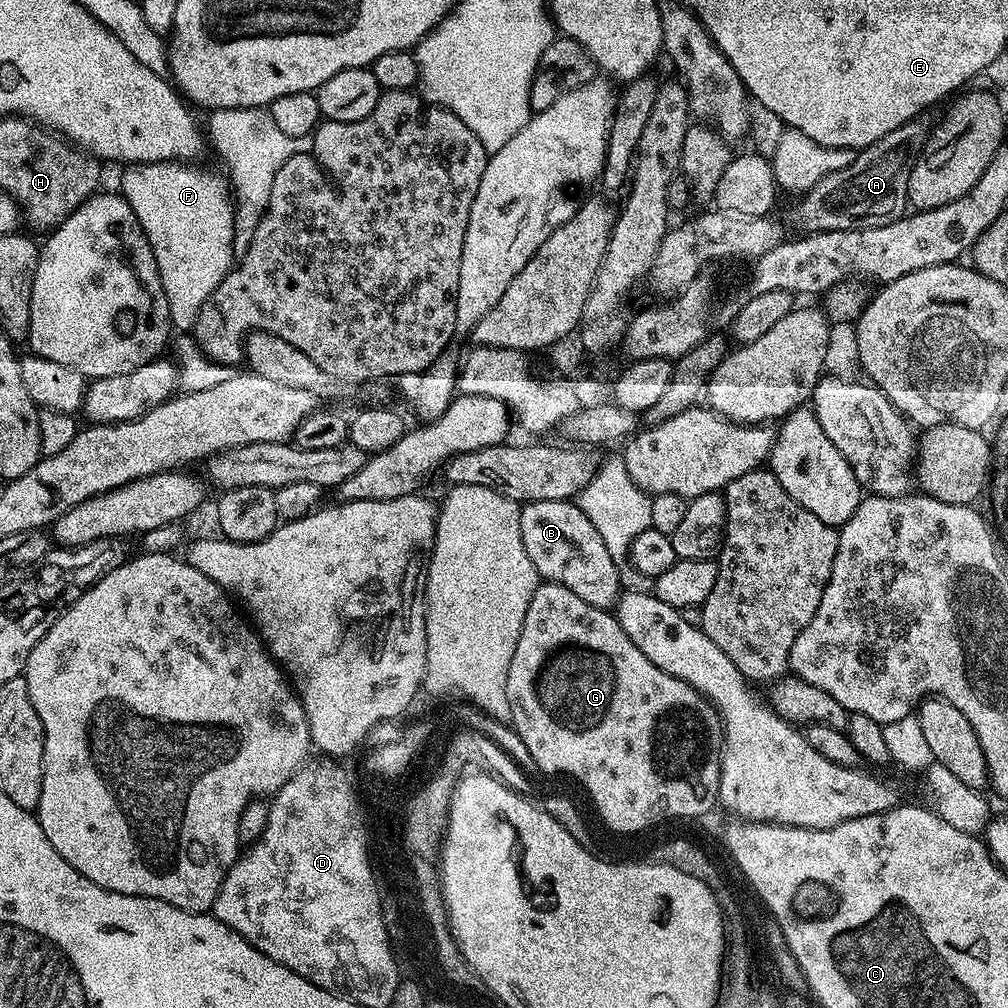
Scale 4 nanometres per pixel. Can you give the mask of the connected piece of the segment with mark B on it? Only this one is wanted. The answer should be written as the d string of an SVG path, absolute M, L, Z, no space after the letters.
M569 500L530 501L520 509L520 529L522 530L522 546L526 546L526 554L530 562L534 562L534 570L541 581L549 584L561 584L566 590L574 590L582 602L590 602L590 606L611 609L622 595L622 572L619 572L618 561L610 556L602 537L591 525L590 519L582 512L576 502Z

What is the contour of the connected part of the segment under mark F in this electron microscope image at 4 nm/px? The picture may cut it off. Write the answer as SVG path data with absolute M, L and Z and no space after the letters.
M188 162L133 164L123 169L119 188L154 250L172 327L176 330L194 326L202 302L218 290L218 282L234 267L234 200L229 185L192 167L196 166Z

